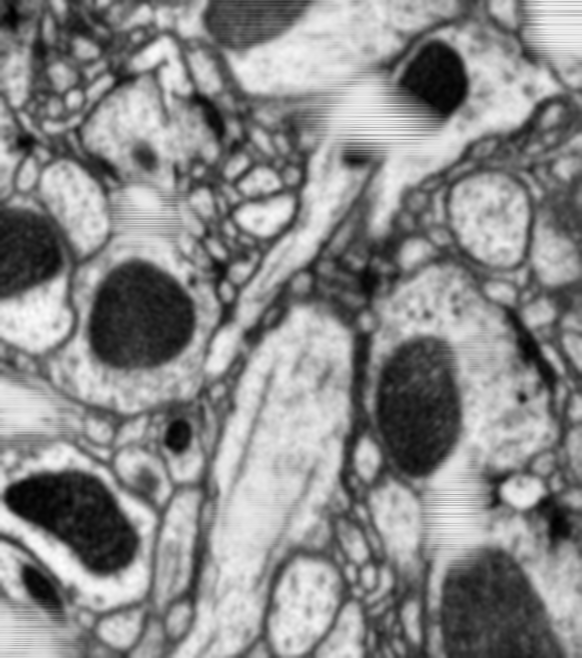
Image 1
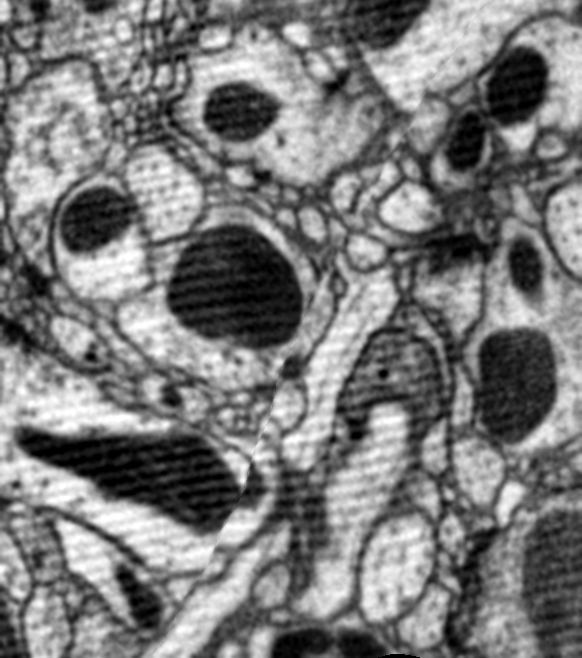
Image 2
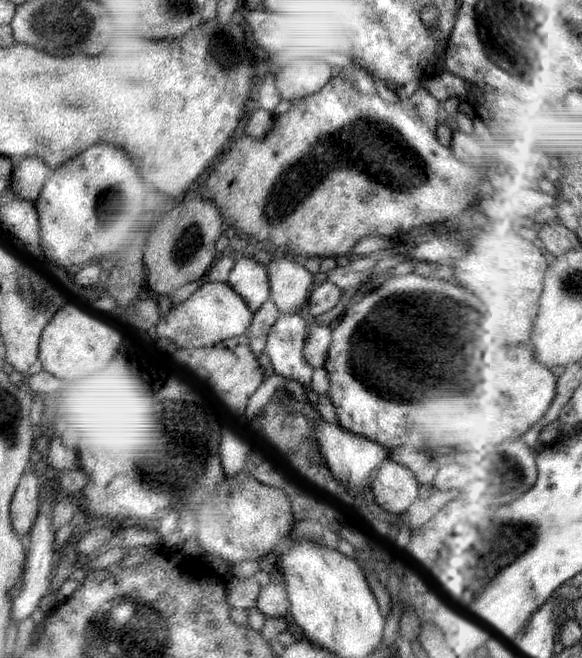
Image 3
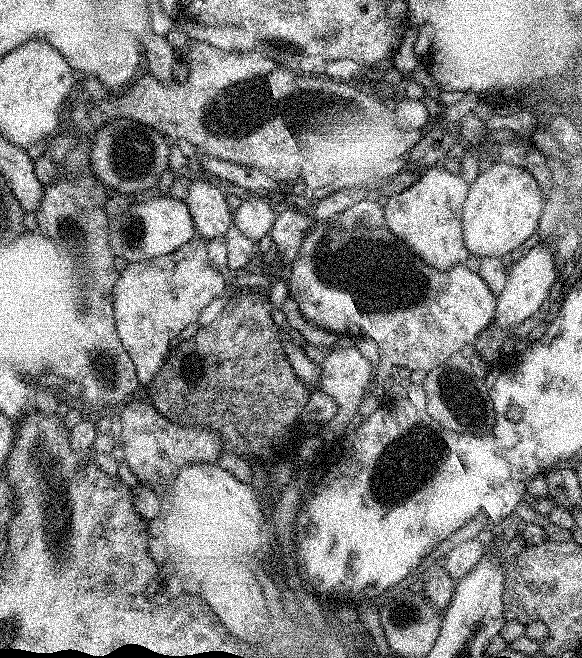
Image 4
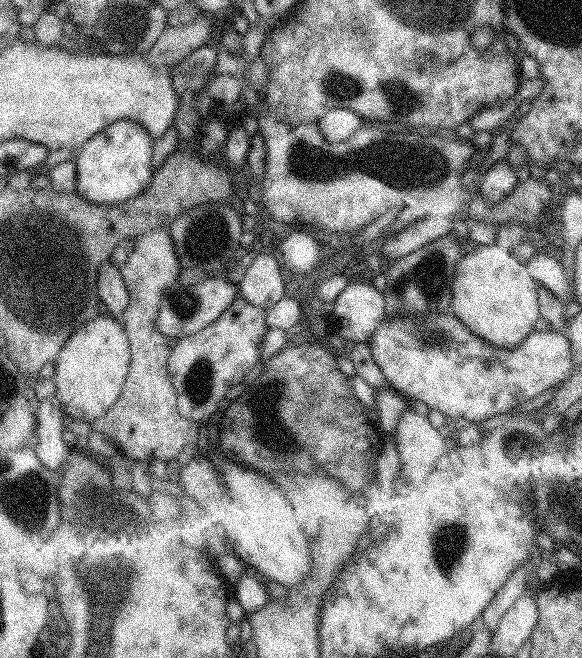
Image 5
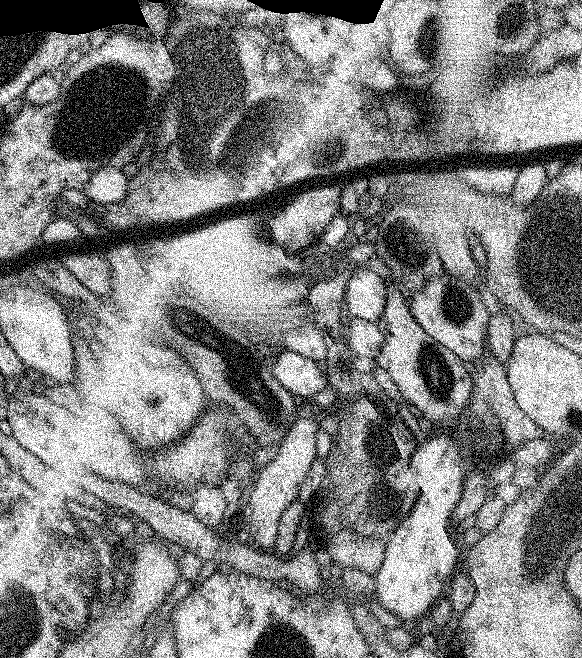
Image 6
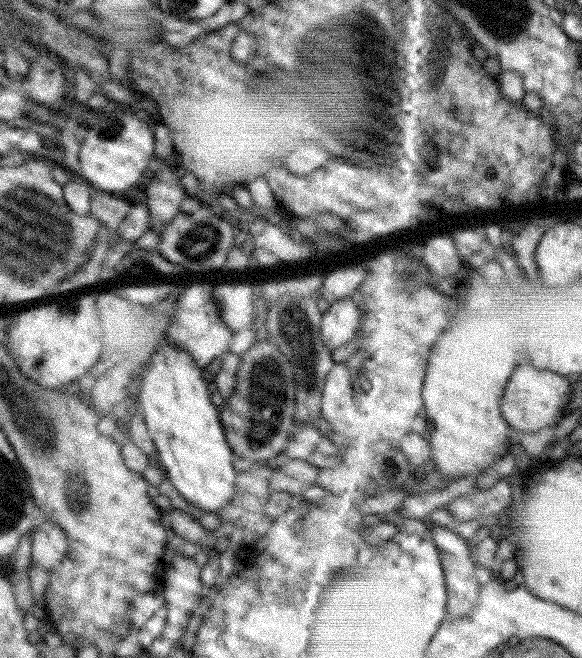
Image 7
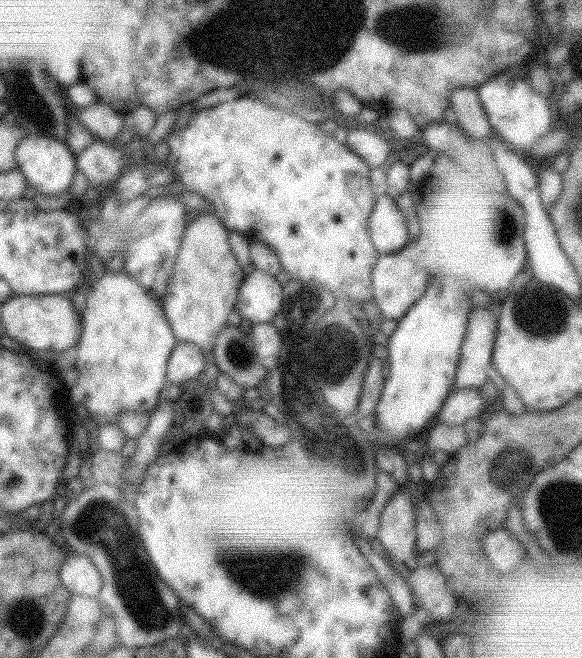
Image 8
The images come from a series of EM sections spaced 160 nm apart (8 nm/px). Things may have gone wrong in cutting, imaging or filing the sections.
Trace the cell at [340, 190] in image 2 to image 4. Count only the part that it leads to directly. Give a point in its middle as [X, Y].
[253, 217]

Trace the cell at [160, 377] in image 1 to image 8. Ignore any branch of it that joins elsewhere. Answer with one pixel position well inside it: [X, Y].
[51, 323]

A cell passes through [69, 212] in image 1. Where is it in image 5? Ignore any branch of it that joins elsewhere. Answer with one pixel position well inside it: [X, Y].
[494, 296]

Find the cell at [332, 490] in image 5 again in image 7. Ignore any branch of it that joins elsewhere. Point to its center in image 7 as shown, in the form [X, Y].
[298, 476]

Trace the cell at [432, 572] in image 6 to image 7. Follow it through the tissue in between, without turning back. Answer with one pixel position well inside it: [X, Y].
[184, 424]

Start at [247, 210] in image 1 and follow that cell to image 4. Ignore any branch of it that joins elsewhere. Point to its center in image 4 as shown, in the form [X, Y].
[151, 231]

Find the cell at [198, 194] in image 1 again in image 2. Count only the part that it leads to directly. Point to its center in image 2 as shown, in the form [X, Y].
[313, 230]

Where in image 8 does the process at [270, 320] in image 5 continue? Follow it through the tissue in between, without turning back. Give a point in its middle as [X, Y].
[399, 279]

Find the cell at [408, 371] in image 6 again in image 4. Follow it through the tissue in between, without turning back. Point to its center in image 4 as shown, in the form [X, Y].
[155, 301]

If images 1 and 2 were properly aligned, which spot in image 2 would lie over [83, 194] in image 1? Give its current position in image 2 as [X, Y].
[170, 163]

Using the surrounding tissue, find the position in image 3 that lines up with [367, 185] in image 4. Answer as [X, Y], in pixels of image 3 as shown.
[433, 244]

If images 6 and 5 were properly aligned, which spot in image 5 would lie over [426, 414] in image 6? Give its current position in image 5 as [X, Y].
[219, 392]

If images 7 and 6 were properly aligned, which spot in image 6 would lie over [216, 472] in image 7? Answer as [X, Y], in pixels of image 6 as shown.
[412, 535]

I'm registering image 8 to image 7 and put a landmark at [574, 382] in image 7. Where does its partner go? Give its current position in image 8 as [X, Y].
[26, 299]

